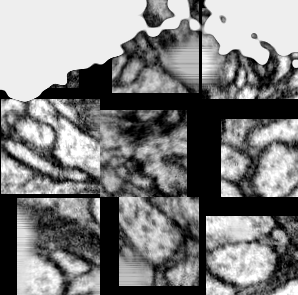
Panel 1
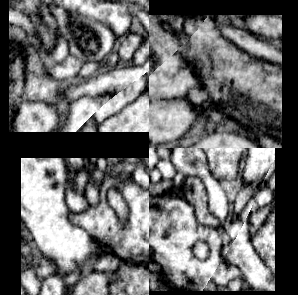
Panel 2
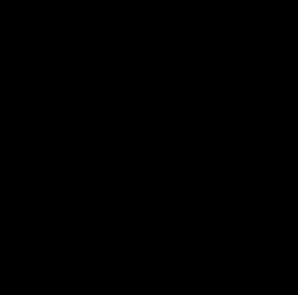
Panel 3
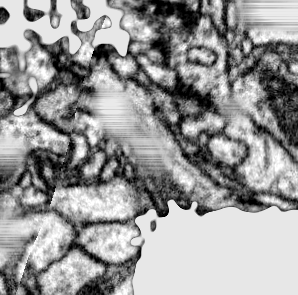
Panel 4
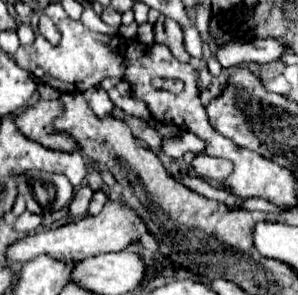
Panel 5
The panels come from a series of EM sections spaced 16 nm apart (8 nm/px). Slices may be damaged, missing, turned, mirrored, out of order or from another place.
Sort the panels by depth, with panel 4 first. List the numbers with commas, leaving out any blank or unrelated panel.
4, 5, 1, 2

